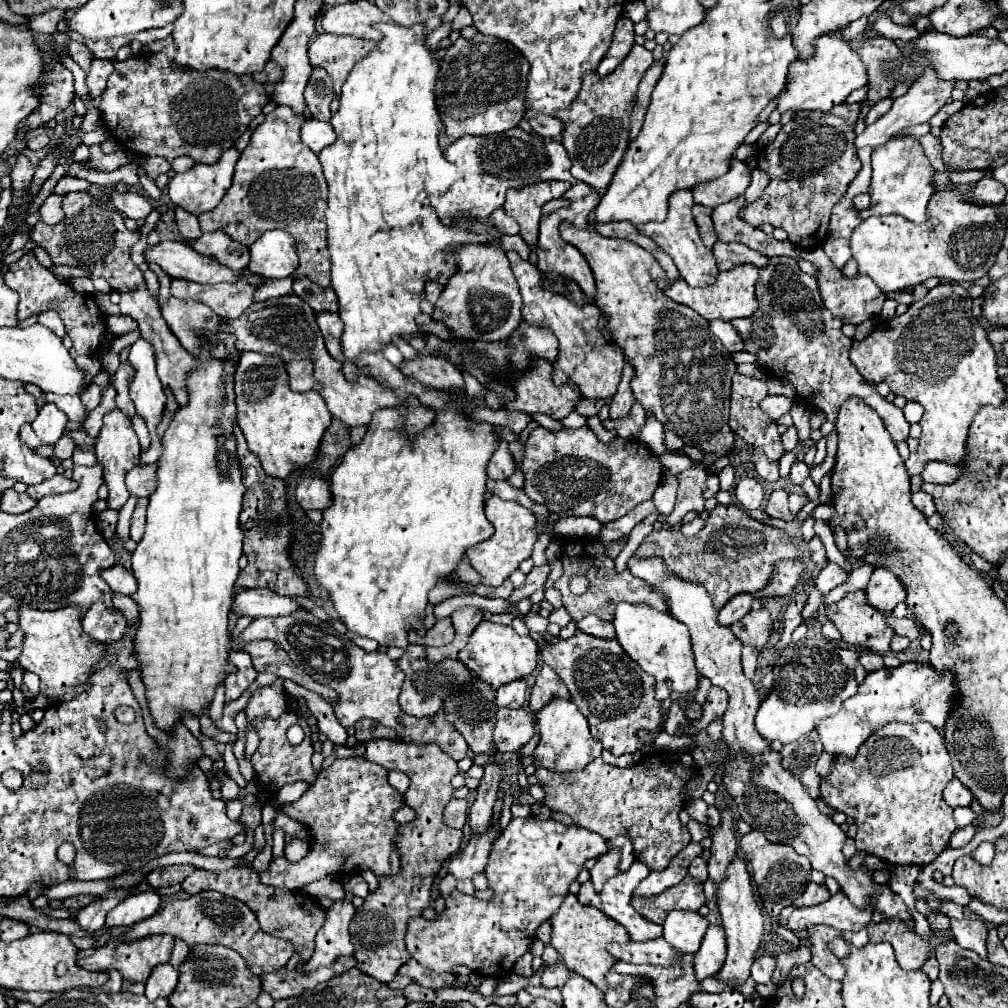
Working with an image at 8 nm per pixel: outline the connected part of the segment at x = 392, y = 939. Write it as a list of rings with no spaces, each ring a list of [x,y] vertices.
[[[370,739],[354,747],[354,755],[382,765],[392,771],[398,769],[410,777],[408,793],[404,795],[406,805],[414,809],[416,819],[404,823],[396,833],[396,851],[400,855],[400,873],[380,877],[380,885],[374,893],[364,899],[364,905],[356,909],[350,921],[350,935],[354,945],[354,957],[358,969],[364,975],[374,977],[380,983],[390,983],[398,969],[408,961],[408,951],[404,949],[404,929],[408,919],[420,917],[430,905],[430,889],[442,863],[460,849],[462,831],[450,829],[442,823],[442,811],[452,799],[450,779],[460,773],[457,762],[448,757],[438,745],[404,745],[392,739]]]

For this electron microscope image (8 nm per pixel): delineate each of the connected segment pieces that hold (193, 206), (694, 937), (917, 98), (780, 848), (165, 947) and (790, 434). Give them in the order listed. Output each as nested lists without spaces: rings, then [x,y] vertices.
[[[232,147],[228,151],[222,153],[220,161],[216,165],[204,165],[204,163],[196,163],[190,171],[186,173],[178,173],[174,175],[174,179],[170,181],[168,185],[168,191],[170,191],[170,199],[174,205],[186,209],[188,213],[192,215],[200,215],[200,213],[206,213],[206,211],[212,211],[220,199],[226,195],[226,189],[230,187],[232,183],[232,175],[234,175],[234,165],[238,161],[240,153]]]
[[[670,911],[664,921],[664,939],[684,953],[696,953],[708,929],[708,919],[694,911]]]
[[[928,67],[928,69],[922,73],[922,77],[916,81],[916,85],[912,85],[912,87],[908,89],[906,95],[894,99],[892,109],[890,109],[884,117],[880,117],[876,123],[868,125],[868,127],[864,129],[864,133],[856,137],[856,147],[858,147],[858,149],[860,149],[860,147],[878,147],[878,145],[884,145],[886,141],[890,141],[892,137],[896,137],[898,133],[902,133],[902,129],[910,127],[910,125],[928,123],[930,117],[950,99],[950,93],[952,93],[952,89],[954,89],[954,83],[956,83],[956,81],[938,79],[936,71],[934,71],[932,67]]]
[[[750,831],[740,839],[740,847],[744,853],[744,859],[748,861],[748,867],[752,871],[752,877],[756,881],[756,887],[760,891],[762,905],[770,917],[778,917],[780,911],[788,905],[792,905],[810,883],[810,861],[804,855],[798,855],[790,845],[782,843],[770,843],[766,841],[764,833]]]
[[[152,935],[152,937],[136,939],[136,941],[110,941],[104,947],[98,947],[90,957],[80,959],[78,965],[88,971],[118,969],[128,981],[142,981],[144,983],[156,965],[170,961],[172,949],[174,949],[174,939],[170,935]]]
[[[791,426],[788,431],[786,431],[781,436],[782,445],[786,452],[791,451],[798,443],[797,431],[794,426]]]

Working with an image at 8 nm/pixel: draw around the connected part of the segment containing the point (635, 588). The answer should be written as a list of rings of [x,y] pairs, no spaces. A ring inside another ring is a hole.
[[[552,513],[548,515],[548,521],[546,521],[546,517],[538,519],[538,521],[536,521],[536,533],[538,533],[538,535],[540,535],[540,533],[548,533],[548,535],[550,535],[550,541],[560,543],[560,549],[562,549],[560,561],[562,561],[562,565],[564,565],[564,575],[554,583],[554,587],[560,589],[560,593],[562,593],[562,603],[564,603],[564,607],[568,609],[568,613],[570,613],[570,617],[572,617],[574,621],[584,619],[588,613],[600,617],[602,621],[612,621],[612,619],[614,619],[614,609],[616,609],[616,605],[618,605],[620,601],[628,601],[628,603],[634,603],[634,605],[644,603],[644,605],[650,605],[650,607],[654,607],[654,609],[658,609],[658,611],[668,611],[668,599],[666,599],[664,593],[656,591],[656,589],[654,589],[652,585],[648,585],[646,581],[634,577],[628,569],[622,571],[622,573],[618,573],[618,571],[614,569],[614,559],[606,553],[606,549],[604,549],[596,539],[558,537],[558,535],[554,533],[554,523],[556,523],[556,521],[558,521],[558,515],[552,515]],[[572,575],[586,575],[588,581],[590,581],[590,587],[588,587],[588,591],[586,591],[582,597],[572,595],[572,591],[568,589],[568,579],[570,579]]]

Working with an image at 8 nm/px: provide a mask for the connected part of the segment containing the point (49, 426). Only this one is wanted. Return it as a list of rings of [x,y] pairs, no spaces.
[[[44,403],[36,421],[32,423],[32,429],[42,439],[44,445],[46,443],[54,445],[62,437],[66,423],[68,423],[68,417],[64,411],[60,411],[54,403]]]

